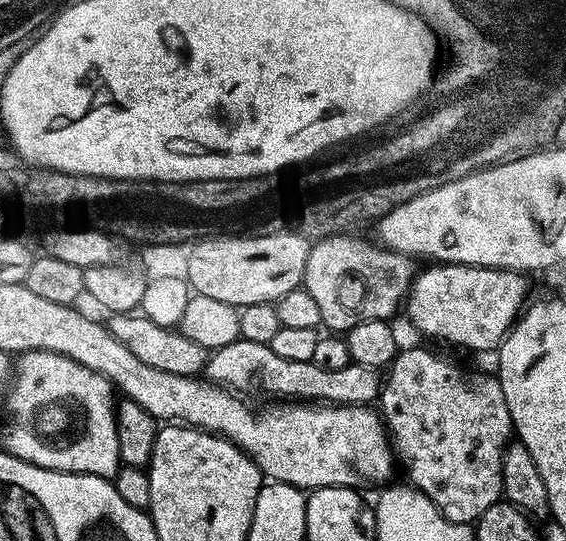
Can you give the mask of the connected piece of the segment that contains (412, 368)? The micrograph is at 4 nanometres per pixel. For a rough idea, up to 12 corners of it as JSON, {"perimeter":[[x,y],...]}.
{"perimeter":[[398,350],[379,414],[444,518],[502,498],[496,374]]}

